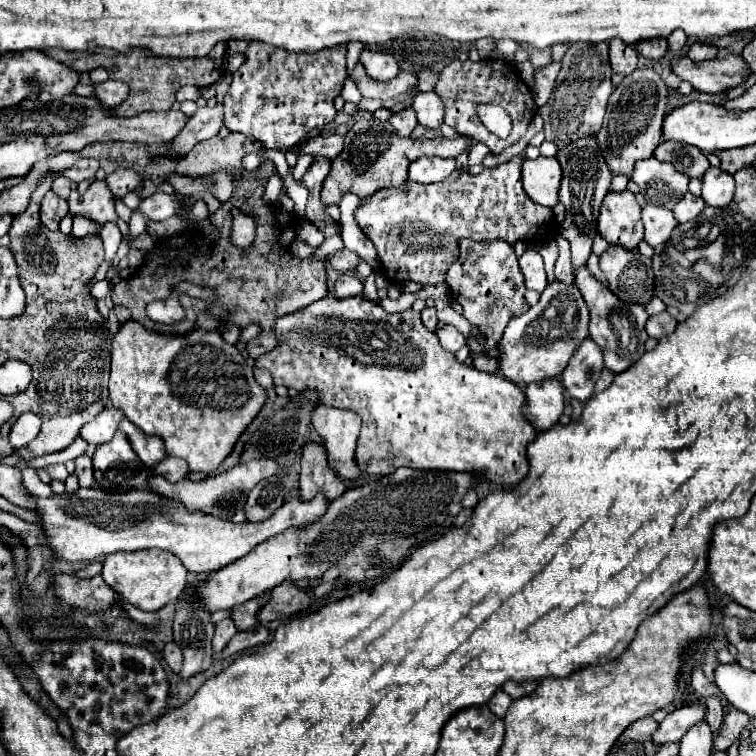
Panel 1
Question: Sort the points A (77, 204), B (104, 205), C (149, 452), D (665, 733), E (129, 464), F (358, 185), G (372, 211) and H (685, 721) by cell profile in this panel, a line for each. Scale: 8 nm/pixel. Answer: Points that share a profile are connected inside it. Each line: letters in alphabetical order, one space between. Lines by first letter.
A B
C
D H
E
F
G

